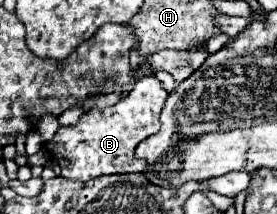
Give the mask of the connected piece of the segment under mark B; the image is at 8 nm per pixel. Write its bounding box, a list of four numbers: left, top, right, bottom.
[45,76,169,182]

